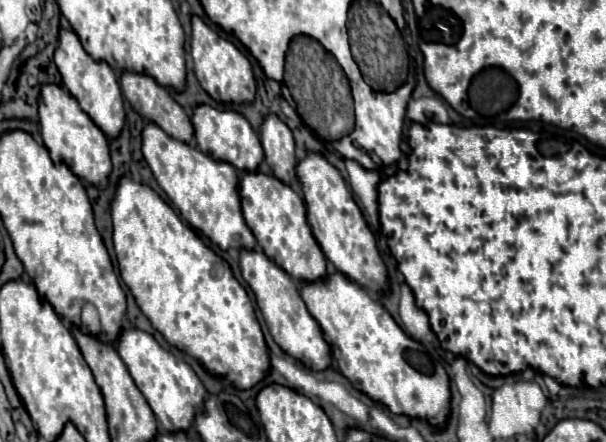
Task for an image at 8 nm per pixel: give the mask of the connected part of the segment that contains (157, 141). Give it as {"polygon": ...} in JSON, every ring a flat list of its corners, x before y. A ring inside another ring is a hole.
{"polygon":[[148,122,142,132,142,154,158,182,172,204,180,210,182,218,198,232,202,232,210,242,218,244,222,250,254,250,256,238,248,230,244,216,240,214,240,194,236,194,238,172,234,166,214,160,212,156,200,152,194,144,184,144,168,136,162,128]]}

